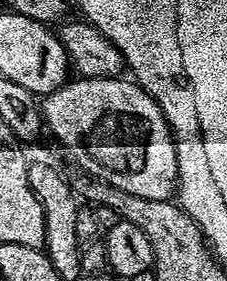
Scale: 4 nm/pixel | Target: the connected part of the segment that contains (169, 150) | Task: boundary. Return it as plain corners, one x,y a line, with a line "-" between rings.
83,77
73,78
67,83
63,83
57,91
43,96
42,114
46,124
47,134
52,134
60,142
60,147
73,159
75,166
81,171
86,171
96,178
104,180
105,183
114,185
126,193
134,193
134,197
146,197
150,201
162,201
172,199
178,191
178,157
176,156
176,139
172,136
172,128
168,126
168,121
163,115
159,104
150,93
143,90
140,84
128,77
117,77
114,79
86,79

